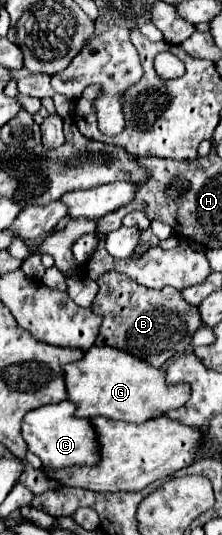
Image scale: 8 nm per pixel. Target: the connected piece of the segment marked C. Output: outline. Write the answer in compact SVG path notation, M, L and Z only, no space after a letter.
M66 400L50 406L42 406L38 410L32 410L26 414L22 422L22 438L28 444L28 450L36 454L42 460L42 466L46 470L54 468L70 468L70 466L98 466L98 460L102 460L100 454L100 442L96 438L96 432L86 418L74 416L76 406Z

